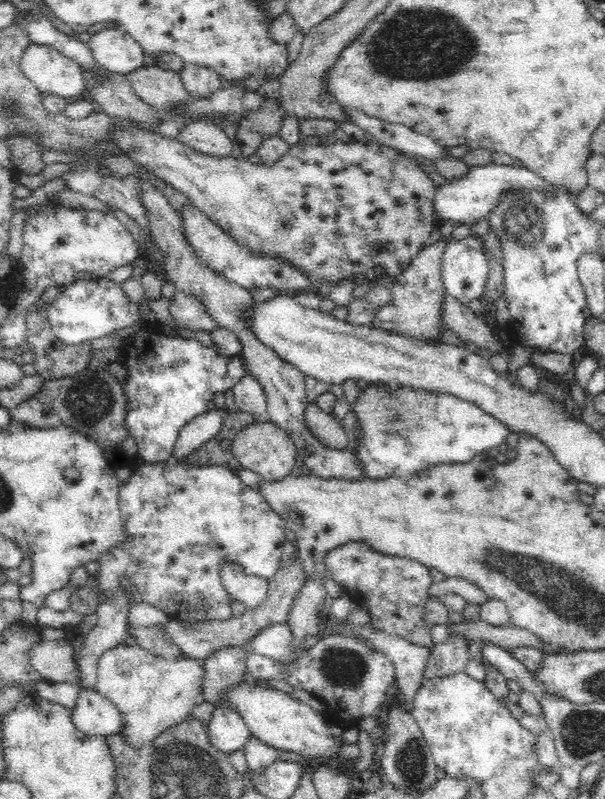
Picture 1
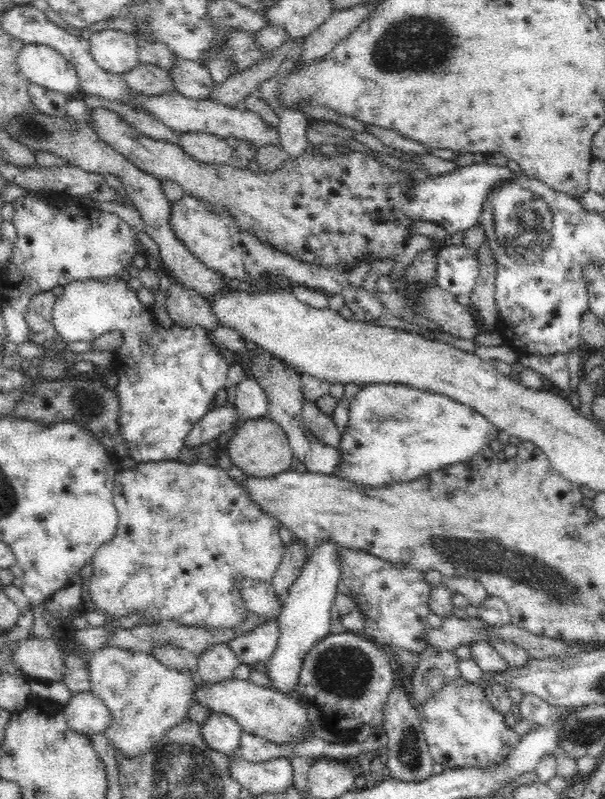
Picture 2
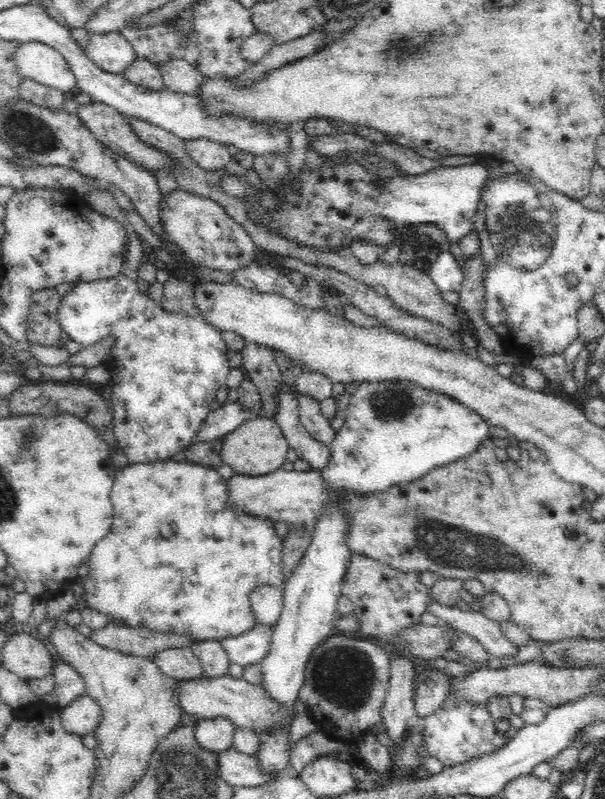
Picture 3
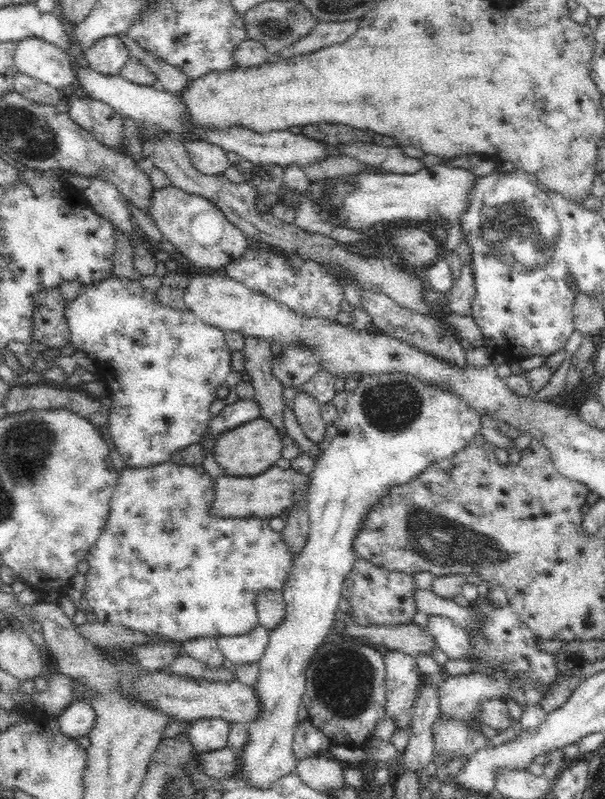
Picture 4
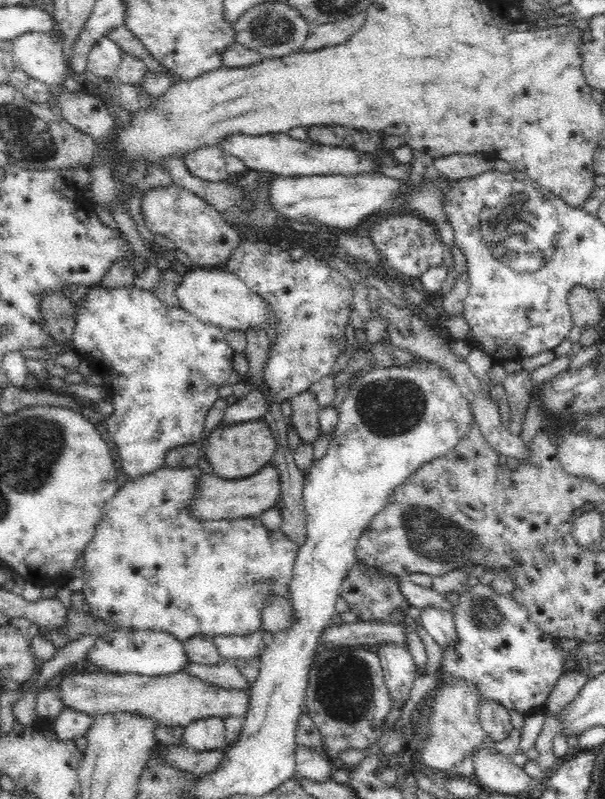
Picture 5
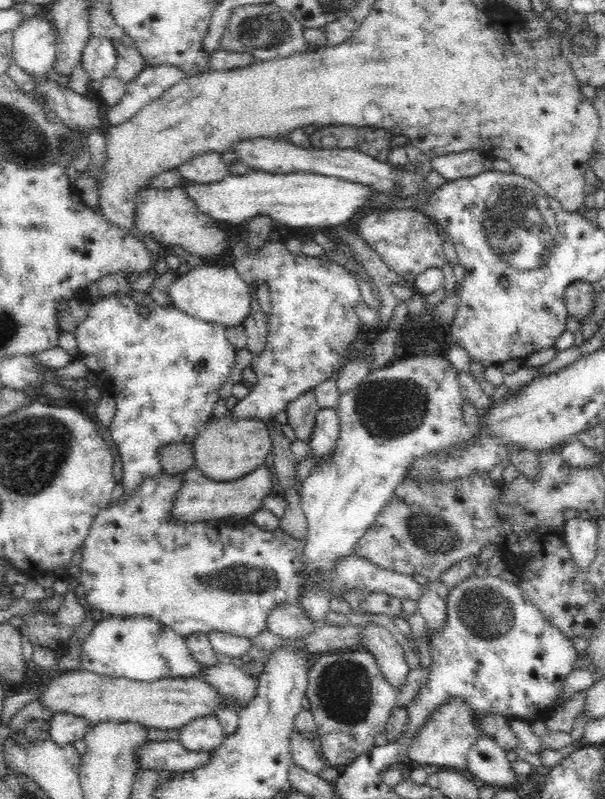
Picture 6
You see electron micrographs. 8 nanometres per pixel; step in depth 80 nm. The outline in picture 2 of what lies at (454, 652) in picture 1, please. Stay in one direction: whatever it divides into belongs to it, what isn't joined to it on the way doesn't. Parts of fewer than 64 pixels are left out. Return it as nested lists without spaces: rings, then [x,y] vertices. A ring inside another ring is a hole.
[[[425,649],[420,653],[420,664],[416,668],[411,685],[411,698],[415,706],[420,706],[428,698],[432,698],[432,694],[438,692],[442,686],[460,677],[460,660],[453,651]]]

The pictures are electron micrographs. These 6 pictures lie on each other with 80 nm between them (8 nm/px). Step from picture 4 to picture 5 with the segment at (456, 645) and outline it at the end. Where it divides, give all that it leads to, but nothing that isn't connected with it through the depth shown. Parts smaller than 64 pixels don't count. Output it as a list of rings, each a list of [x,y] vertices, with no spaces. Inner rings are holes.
[[[424,608],[420,619],[424,630],[440,647],[446,648],[446,646],[458,644],[458,633],[450,612],[442,608]]]

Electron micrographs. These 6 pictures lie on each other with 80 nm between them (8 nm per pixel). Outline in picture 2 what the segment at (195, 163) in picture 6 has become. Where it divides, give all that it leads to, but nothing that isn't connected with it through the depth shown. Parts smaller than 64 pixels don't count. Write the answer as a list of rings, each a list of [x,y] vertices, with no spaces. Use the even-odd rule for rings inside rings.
[[[178,133],[179,145],[184,153],[204,165],[227,164],[233,156],[233,150],[226,140],[216,135],[198,133]]]

